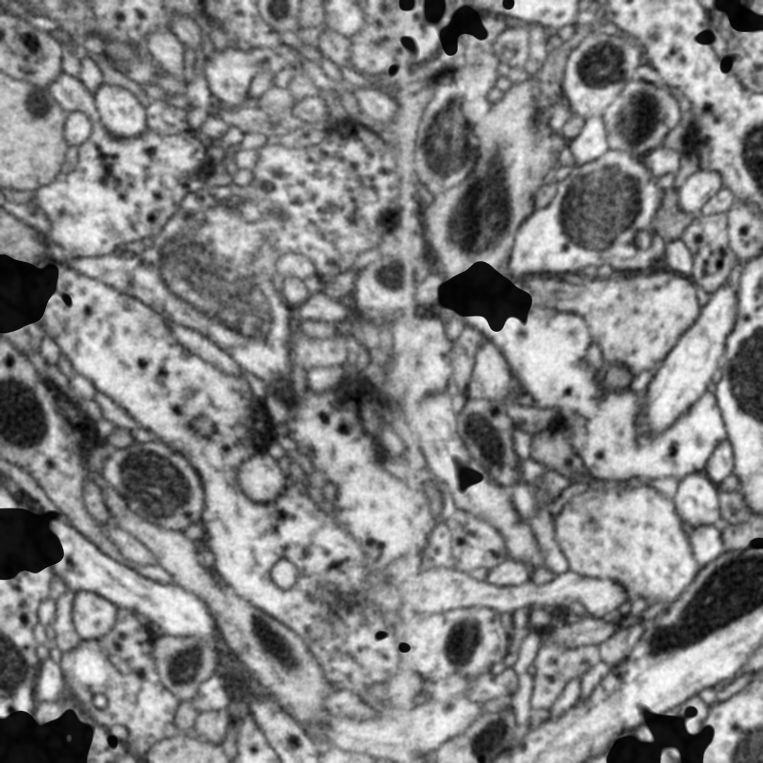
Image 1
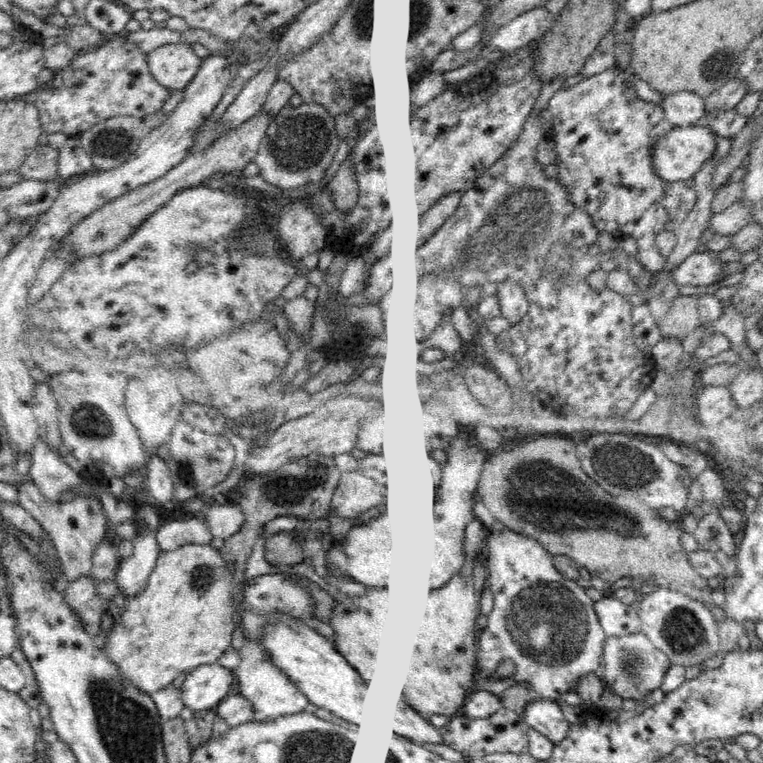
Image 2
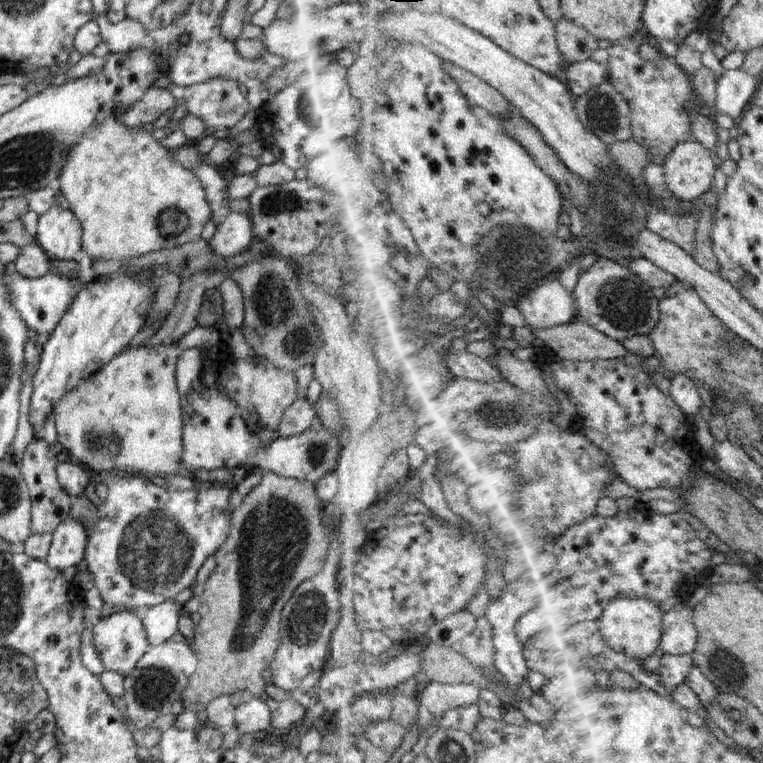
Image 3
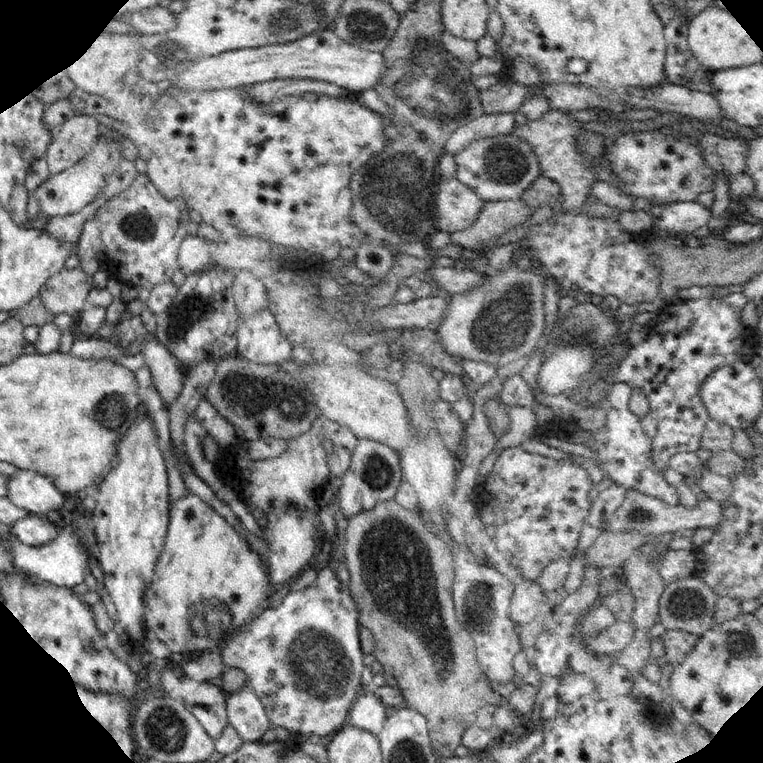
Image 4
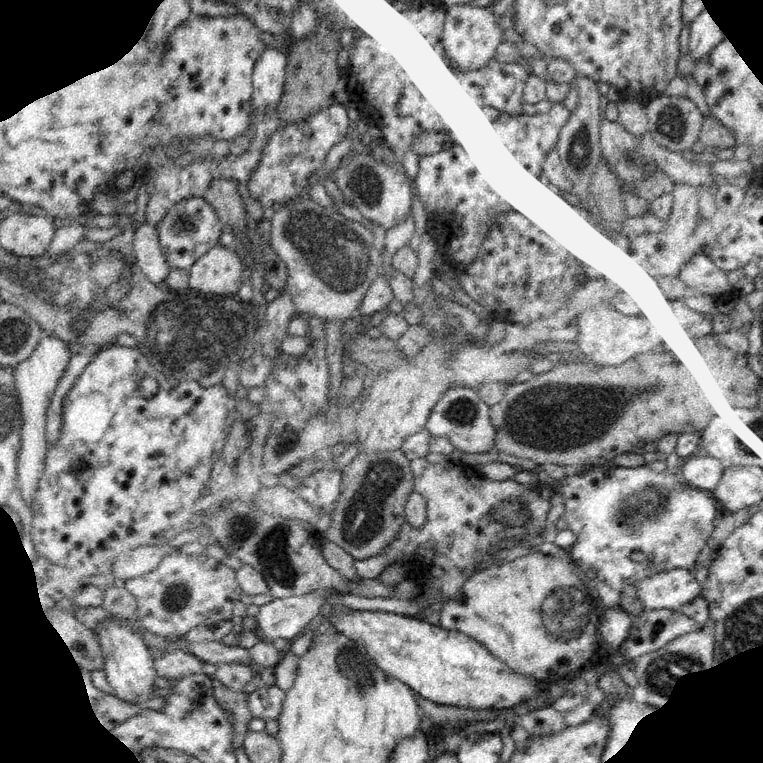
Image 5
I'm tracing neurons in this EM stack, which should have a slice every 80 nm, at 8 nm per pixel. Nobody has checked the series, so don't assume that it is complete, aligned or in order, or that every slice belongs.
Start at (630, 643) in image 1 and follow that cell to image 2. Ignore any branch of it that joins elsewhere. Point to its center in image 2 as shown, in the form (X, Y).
(81, 597)

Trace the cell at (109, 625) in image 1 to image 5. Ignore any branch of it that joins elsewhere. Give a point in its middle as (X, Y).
(28, 236)

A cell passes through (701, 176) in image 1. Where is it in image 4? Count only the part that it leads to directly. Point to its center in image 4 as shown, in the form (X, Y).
(245, 717)

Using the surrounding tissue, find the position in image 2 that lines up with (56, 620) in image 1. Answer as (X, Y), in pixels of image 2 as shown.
(171, 33)

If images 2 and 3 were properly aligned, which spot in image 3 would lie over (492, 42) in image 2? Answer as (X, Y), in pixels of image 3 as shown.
(735, 451)

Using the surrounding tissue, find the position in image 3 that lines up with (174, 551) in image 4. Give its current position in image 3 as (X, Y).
(116, 367)

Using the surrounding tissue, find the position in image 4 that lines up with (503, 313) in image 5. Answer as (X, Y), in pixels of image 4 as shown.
(487, 497)

